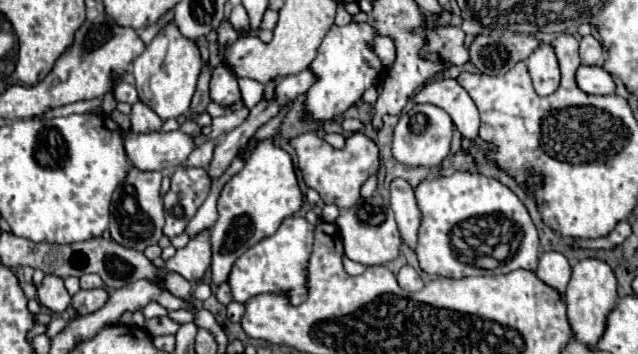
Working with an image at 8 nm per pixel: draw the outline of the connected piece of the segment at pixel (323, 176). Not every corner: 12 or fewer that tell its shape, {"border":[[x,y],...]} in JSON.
{"border":[[314,132],[290,138],[308,188],[352,208],[380,168],[354,132],[334,148]]}

